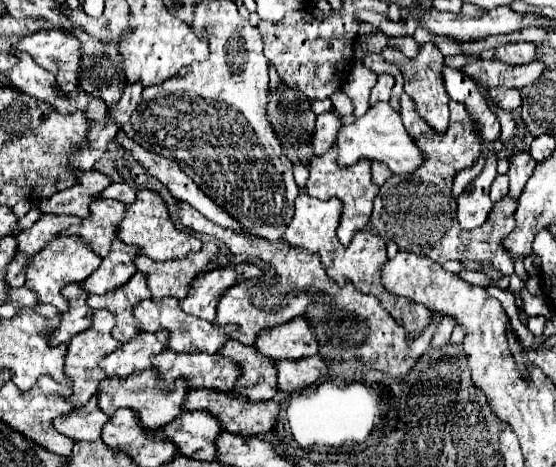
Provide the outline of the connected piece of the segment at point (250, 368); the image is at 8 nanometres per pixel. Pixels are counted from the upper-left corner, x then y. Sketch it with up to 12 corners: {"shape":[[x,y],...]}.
{"shape":[[228,340],[218,352],[242,364],[234,392],[268,400],[278,392],[276,360]]}

